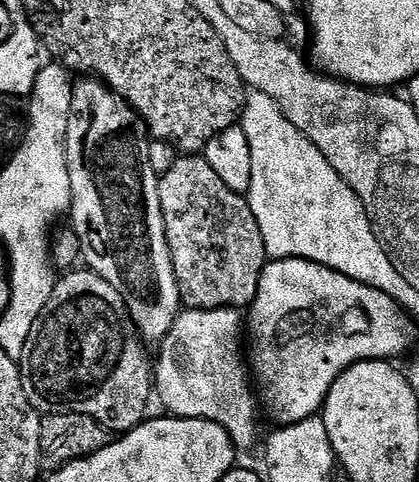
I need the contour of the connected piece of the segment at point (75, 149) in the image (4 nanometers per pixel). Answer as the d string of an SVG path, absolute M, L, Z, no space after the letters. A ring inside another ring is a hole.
M79 79L74 82L73 85L73 103L69 107L69 127L67 128L67 166L69 167L69 183L71 184L71 211L69 214L69 225L70 228L75 230L77 239L79 240L79 251L82 260L85 262L86 268L90 269L92 273L101 275L101 279L105 279L105 283L109 283L109 287L113 287L113 291L117 291L117 295L121 295L123 300L124 310L129 314L129 320L133 326L134 332L138 334L144 342L150 343L150 341L155 341L154 343L162 342L163 338L167 336L167 333L173 327L175 318L179 316L181 312L181 302L179 299L179 284L177 283L177 275L173 271L173 263L171 262L171 256L169 255L169 243L165 239L165 221L163 219L163 212L161 211L161 199L159 198L159 177L155 175L154 171L150 169L148 165L147 158L145 156L145 149L142 145L139 146L139 141L135 138L135 133L131 128L134 127L136 121L137 125L137 114L118 93L112 91L104 82L98 79Z

